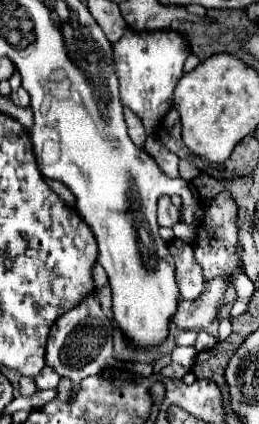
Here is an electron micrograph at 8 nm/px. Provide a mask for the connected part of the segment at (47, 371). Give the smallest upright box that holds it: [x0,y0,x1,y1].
[35,365,61,389]

